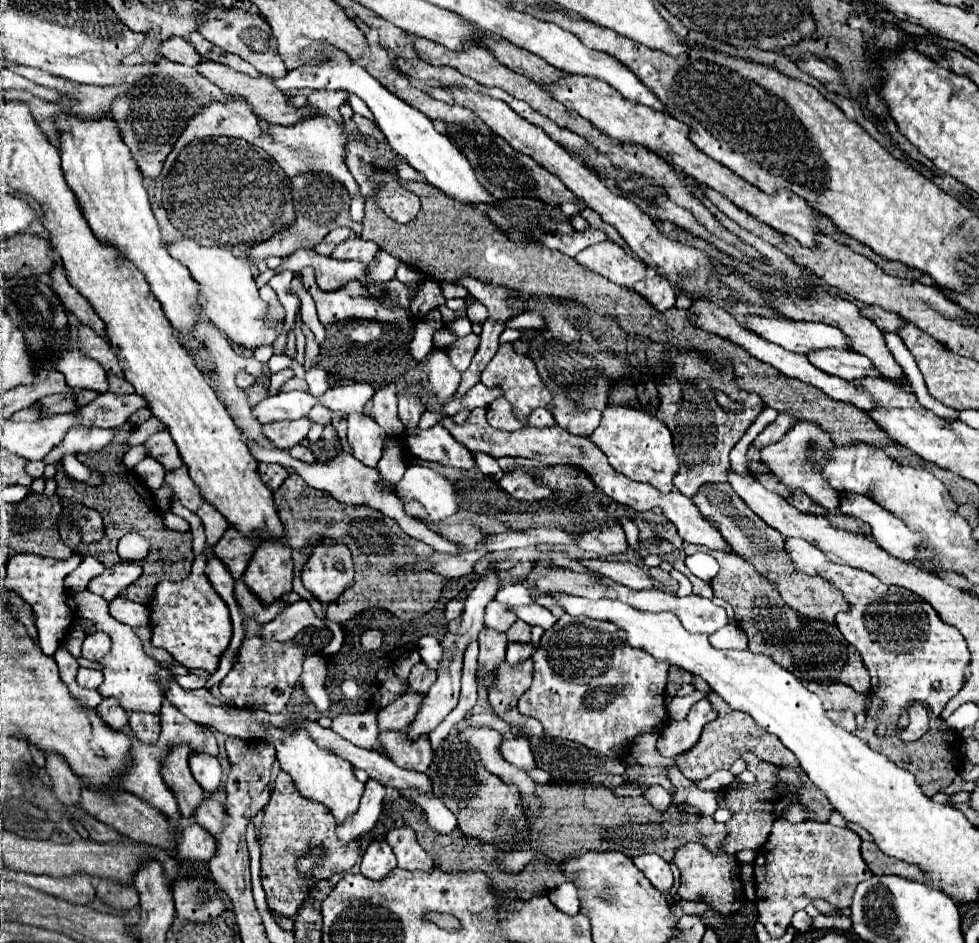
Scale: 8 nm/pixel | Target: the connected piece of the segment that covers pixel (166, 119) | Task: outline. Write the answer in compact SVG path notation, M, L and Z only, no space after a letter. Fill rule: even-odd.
M162 58L158 72L152 78L146 78L140 86L132 88L126 98L120 98L112 104L110 116L118 124L122 142L130 148L144 180L154 180L162 172L172 144L184 130L184 124L194 114L196 106L222 98L222 90L216 84L208 82L196 68L180 66Z

